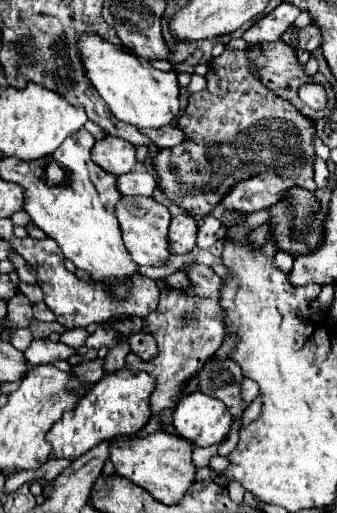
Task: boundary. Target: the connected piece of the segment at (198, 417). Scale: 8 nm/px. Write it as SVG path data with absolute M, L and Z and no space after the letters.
M203 392L185 394L173 410L177 434L195 446L219 444L231 426L231 414L225 404Z

